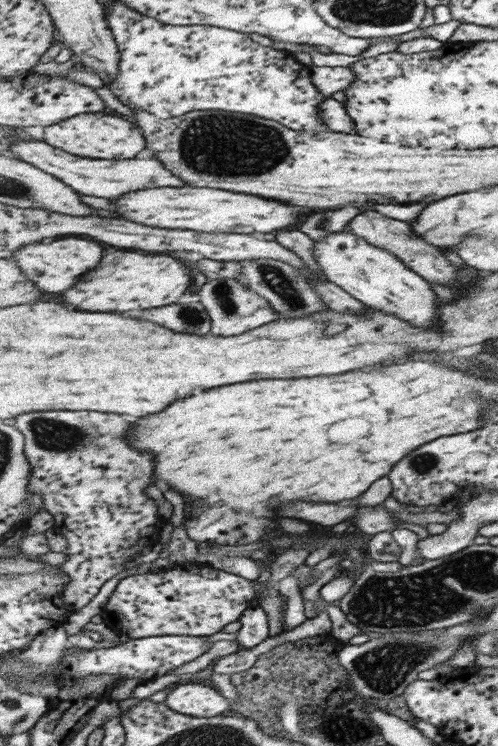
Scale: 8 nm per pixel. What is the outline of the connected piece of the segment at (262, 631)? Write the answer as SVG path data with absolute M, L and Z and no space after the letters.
M260 605L247 609L239 622L242 627L237 632L237 639L247 649L253 648L271 637L267 612Z

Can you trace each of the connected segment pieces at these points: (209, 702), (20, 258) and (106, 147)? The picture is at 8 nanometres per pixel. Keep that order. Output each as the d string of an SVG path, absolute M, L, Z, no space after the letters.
M201 681L175 685L168 690L165 702L181 714L199 718L219 716L232 708L232 702L215 689Z
M63 238L55 240L51 244L35 242L21 247L14 253L14 259L19 264L19 268L27 274L29 280L37 282L39 288L47 292L65 292L71 286L75 286L81 276L89 270L93 270L103 258L103 246L91 240L81 240L81 238Z
M109 112L79 114L56 125L45 128L43 141L51 146L61 148L65 152L85 156L85 158L105 158L105 160L123 160L135 158L141 150L145 150L147 142L143 131L137 128L133 120L119 118Z

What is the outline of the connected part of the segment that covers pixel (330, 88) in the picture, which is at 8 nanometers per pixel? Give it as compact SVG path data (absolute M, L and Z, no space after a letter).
M312 66L312 72L314 84L328 98L335 92L347 91L356 82L356 73L349 66Z

